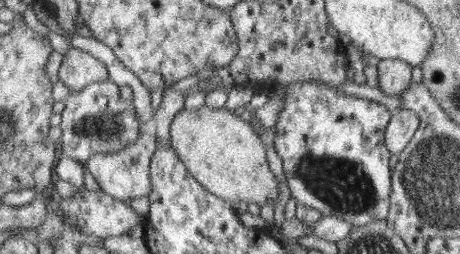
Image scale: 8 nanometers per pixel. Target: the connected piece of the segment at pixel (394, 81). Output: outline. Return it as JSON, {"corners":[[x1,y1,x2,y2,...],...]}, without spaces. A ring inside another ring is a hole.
{"corners":[[402,59,383,60,378,67,380,90,387,95,401,95,413,83,414,66]]}

